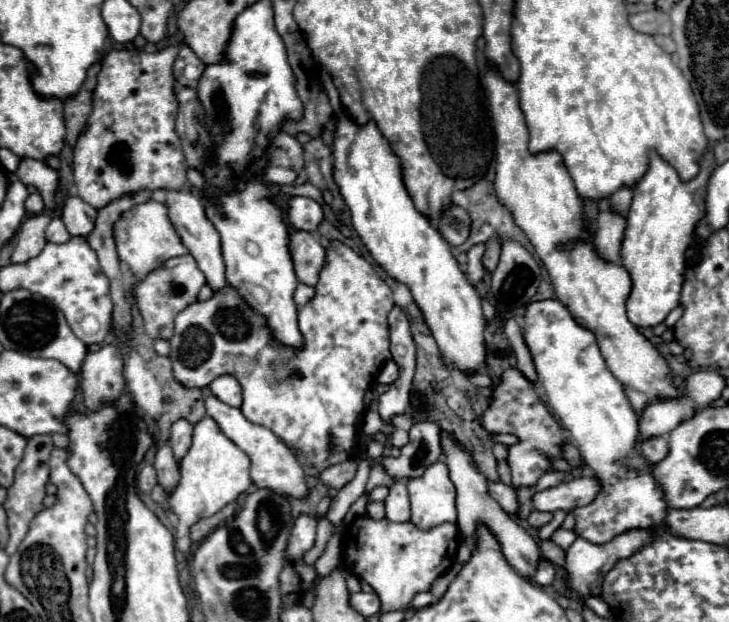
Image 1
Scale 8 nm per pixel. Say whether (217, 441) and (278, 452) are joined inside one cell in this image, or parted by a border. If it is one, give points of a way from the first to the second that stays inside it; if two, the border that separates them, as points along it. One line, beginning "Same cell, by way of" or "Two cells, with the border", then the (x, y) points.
Two cells, with the border (207, 416), (212, 417), (218, 423), (222, 433), (228, 439), (231, 439), (250, 458), (250, 475), (254, 487)

